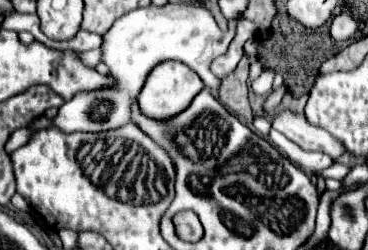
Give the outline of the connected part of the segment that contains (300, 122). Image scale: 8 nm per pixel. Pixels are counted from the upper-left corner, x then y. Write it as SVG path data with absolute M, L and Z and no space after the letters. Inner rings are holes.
M279 110L273 116L273 128L279 130L283 136L299 144L303 150L317 150L329 154L333 160L345 154L345 146L333 138L327 130L311 126L303 114L293 110Z

